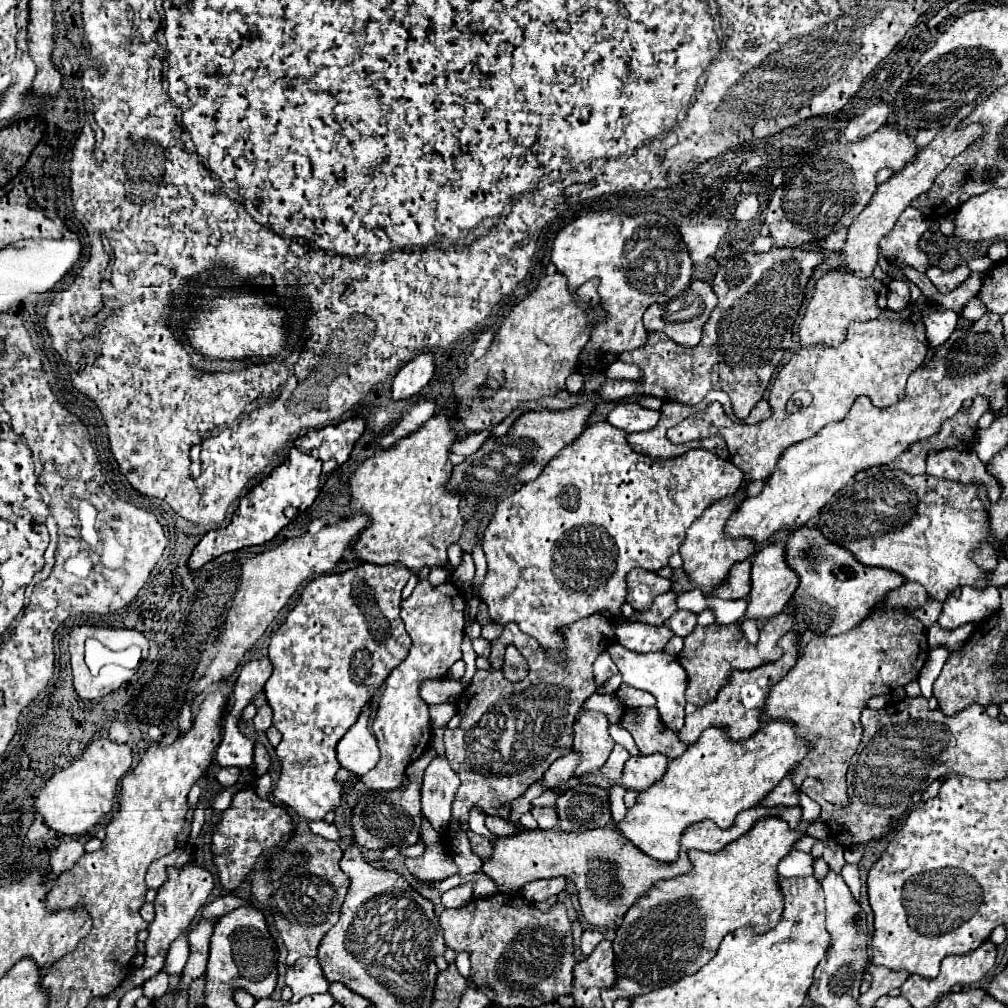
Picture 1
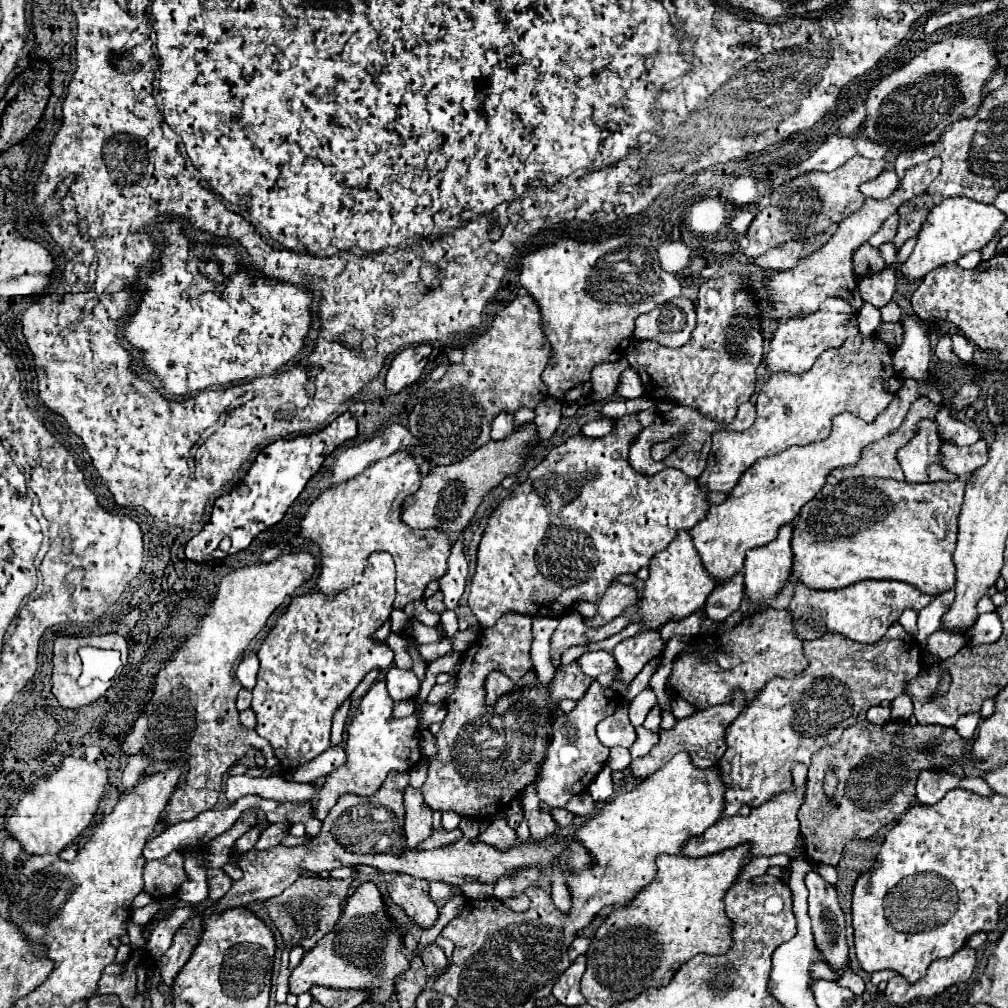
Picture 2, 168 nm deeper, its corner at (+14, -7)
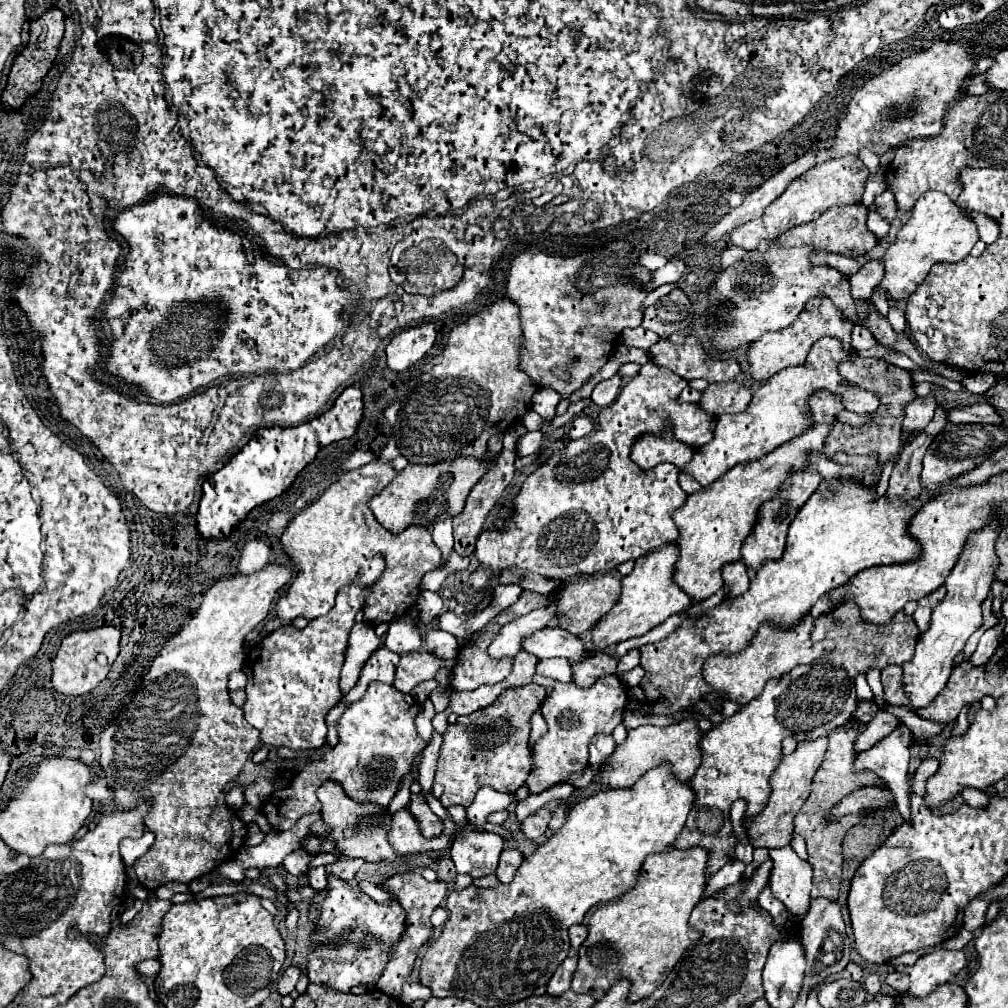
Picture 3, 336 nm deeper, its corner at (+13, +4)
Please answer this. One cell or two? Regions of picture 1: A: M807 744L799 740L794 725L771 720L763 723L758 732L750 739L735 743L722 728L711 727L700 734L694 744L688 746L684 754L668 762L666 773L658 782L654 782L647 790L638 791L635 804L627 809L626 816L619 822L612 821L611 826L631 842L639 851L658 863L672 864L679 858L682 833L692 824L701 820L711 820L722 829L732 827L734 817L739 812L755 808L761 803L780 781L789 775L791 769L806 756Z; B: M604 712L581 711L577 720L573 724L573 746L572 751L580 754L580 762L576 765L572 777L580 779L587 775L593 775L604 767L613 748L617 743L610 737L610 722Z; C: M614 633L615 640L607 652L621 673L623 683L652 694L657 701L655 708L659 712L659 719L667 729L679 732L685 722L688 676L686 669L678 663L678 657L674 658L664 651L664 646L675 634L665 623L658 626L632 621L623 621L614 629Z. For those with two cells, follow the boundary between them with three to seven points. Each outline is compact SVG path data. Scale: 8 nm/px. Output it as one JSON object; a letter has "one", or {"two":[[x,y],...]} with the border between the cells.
{"A":"one","B":"one","C":{"two":[[615,640],[634,652],[663,651]]}}

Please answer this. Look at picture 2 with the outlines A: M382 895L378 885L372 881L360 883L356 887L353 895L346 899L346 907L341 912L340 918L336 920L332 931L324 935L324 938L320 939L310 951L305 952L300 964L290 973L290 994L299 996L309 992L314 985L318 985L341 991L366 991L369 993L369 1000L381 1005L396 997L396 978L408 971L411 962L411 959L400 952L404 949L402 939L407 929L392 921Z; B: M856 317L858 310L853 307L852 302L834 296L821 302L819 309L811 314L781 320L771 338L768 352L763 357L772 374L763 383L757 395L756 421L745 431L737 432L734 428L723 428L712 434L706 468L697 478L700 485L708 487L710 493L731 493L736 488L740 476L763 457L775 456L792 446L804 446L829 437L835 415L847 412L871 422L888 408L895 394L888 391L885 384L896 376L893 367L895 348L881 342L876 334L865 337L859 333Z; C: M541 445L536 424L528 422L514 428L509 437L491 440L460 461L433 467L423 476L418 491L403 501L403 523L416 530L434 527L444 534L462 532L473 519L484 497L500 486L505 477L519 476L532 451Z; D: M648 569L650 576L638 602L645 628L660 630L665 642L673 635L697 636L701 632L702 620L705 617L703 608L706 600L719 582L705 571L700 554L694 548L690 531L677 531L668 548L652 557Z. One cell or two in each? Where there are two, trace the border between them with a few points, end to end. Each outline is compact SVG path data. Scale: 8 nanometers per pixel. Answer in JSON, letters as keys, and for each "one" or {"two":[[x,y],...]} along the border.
{"A":"one","B":{"two":[[858,334],[839,346],[824,350],[807,370],[772,374]]},"C":"one","D":{"two":[[702,610],[696,610],[682,618],[669,618],[658,629]]}}

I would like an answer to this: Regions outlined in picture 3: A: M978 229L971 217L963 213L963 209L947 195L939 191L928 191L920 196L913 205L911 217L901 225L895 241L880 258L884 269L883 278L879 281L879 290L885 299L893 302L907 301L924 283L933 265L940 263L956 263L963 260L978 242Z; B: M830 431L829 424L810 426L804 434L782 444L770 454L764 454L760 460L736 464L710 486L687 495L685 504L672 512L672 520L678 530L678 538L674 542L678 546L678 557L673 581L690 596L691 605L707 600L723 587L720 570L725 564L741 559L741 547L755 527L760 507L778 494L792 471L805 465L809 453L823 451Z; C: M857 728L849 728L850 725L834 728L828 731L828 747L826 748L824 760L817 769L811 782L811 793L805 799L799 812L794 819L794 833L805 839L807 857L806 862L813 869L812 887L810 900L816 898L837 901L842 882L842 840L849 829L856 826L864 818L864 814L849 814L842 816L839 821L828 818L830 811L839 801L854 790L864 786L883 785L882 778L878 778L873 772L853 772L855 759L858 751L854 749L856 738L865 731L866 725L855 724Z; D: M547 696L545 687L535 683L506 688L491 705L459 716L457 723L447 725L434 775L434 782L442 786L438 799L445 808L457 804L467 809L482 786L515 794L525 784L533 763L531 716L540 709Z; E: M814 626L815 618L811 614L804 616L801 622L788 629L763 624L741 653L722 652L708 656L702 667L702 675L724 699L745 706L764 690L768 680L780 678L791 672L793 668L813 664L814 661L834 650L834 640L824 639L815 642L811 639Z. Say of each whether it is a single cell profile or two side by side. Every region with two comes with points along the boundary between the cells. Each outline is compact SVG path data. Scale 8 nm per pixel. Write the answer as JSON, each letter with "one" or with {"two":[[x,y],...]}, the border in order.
{"A":"one","B":"one","C":"one","D":"one","E":"one"}

